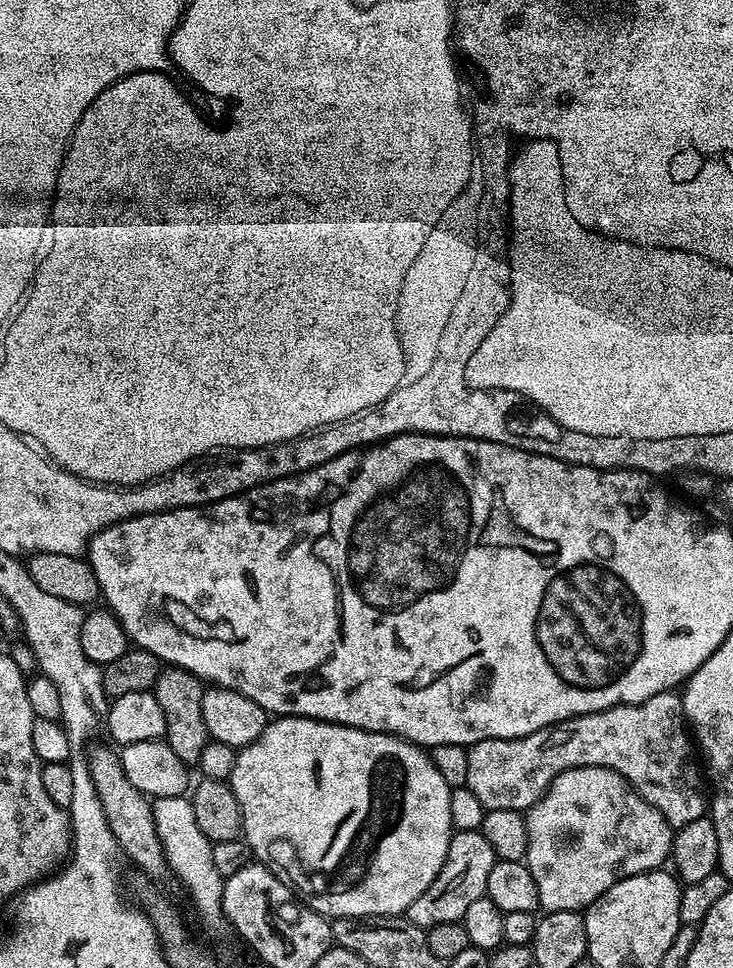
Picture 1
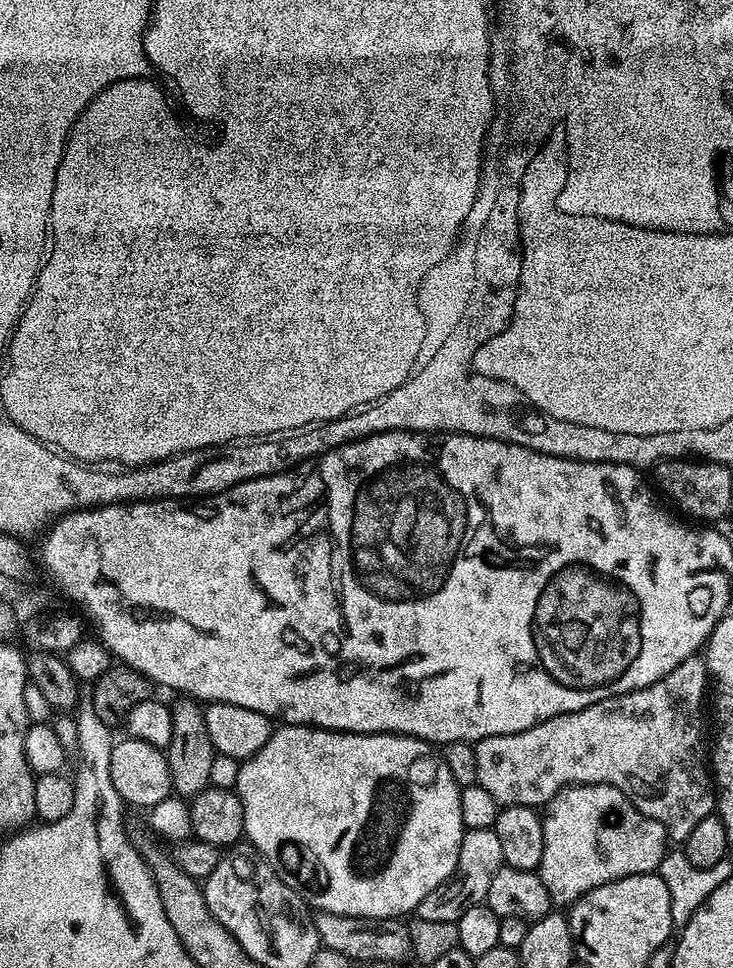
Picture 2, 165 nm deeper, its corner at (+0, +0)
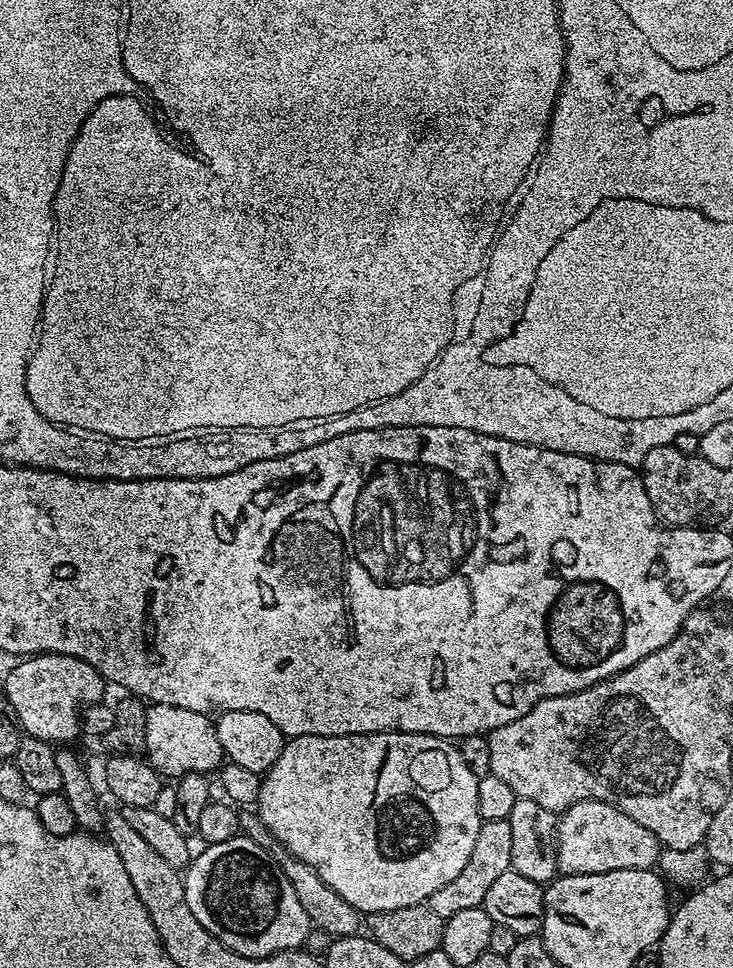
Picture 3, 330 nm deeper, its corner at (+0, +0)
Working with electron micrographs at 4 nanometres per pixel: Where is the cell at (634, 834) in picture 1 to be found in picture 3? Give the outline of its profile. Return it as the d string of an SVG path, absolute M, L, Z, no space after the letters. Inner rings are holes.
M578 802L559 813L556 822L556 867L566 876L655 869L660 863L661 851L658 838L654 838L646 826L606 802Z

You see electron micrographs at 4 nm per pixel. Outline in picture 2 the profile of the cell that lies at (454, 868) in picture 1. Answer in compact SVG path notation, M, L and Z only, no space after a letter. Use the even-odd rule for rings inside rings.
M495 828L486 830L467 830L462 838L462 846L458 850L458 862L452 871L452 877L445 884L440 884L418 905L415 915L426 922L456 922L470 910L470 906L487 901L490 882L494 882L494 874L505 867L502 858L502 846L498 842Z

